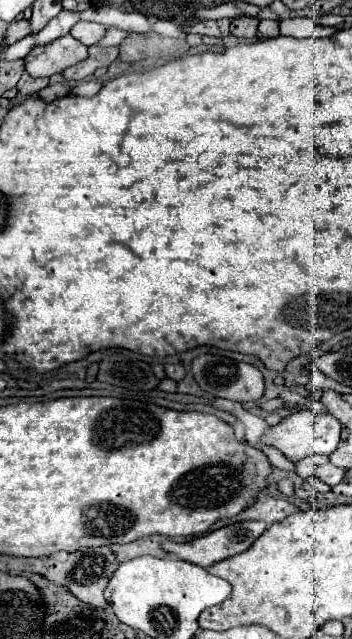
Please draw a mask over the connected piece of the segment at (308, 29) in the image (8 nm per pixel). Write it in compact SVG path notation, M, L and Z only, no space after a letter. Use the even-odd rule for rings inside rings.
M288 18L280 20L280 34L308 38L308 36L330 36L334 34L334 26L322 26L314 18Z

